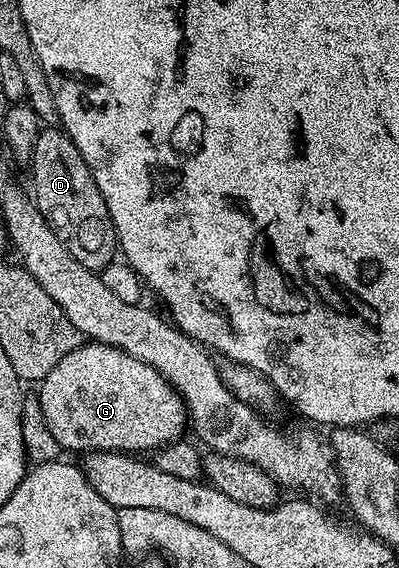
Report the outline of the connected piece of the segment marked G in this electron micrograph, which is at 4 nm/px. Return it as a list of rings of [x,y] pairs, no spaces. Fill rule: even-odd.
[[[87,341],[79,344],[75,350],[69,350],[60,364],[48,372],[36,390],[44,419],[61,449],[82,450],[81,452],[101,452],[117,450],[119,452],[157,452],[170,443],[179,441],[188,430],[186,403],[178,391],[163,374],[152,368],[144,360],[136,360],[128,352],[114,346],[105,346],[103,342]]]

